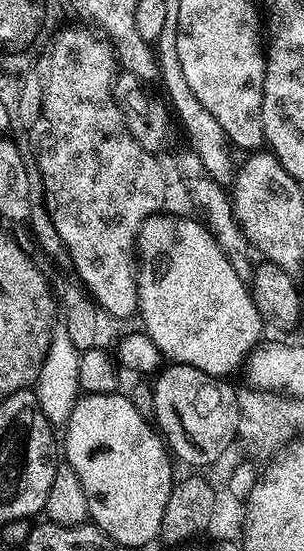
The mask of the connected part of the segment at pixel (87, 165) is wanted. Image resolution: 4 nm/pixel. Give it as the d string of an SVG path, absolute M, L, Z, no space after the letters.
M65 27L52 36L49 51L49 68L43 71L44 87L42 89L41 116L38 118L35 128L35 160L37 170L42 175L42 185L45 190L45 207L50 213L50 219L54 222L56 232L62 238L62 243L69 254L71 271L74 271L83 284L84 290L90 299L109 316L110 320L129 319L138 314L137 310L137 268L139 266L138 235L141 227L153 215L162 210L165 203L165 171L161 168L158 156L154 152L143 149L143 145L137 139L134 128L127 118L122 104L113 96L114 84L119 79L119 62L117 52L108 38L100 34L92 35L85 27Z

